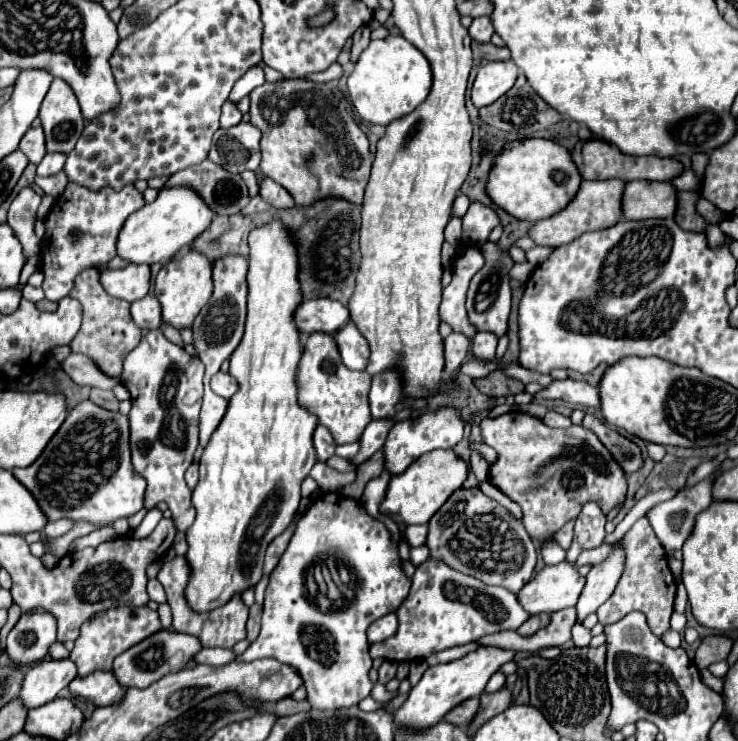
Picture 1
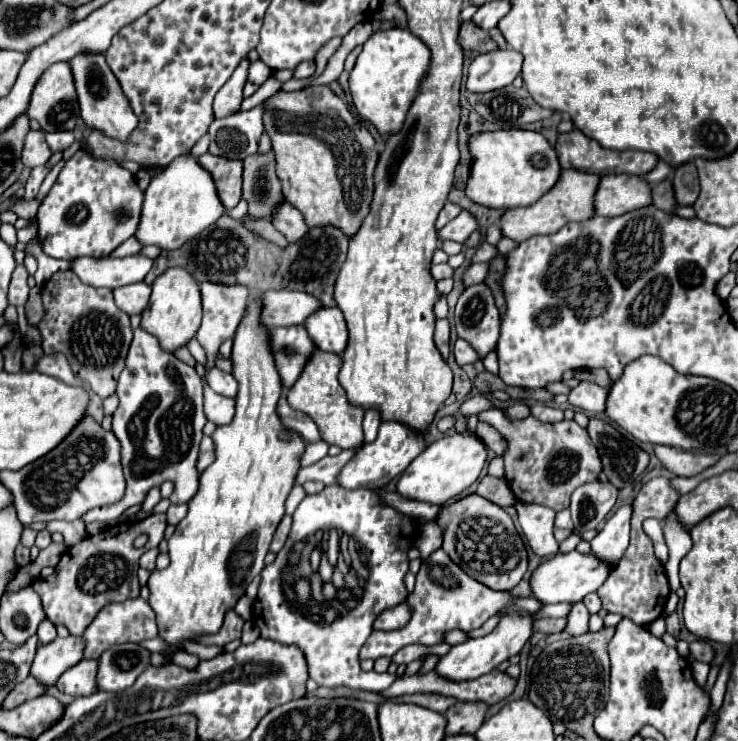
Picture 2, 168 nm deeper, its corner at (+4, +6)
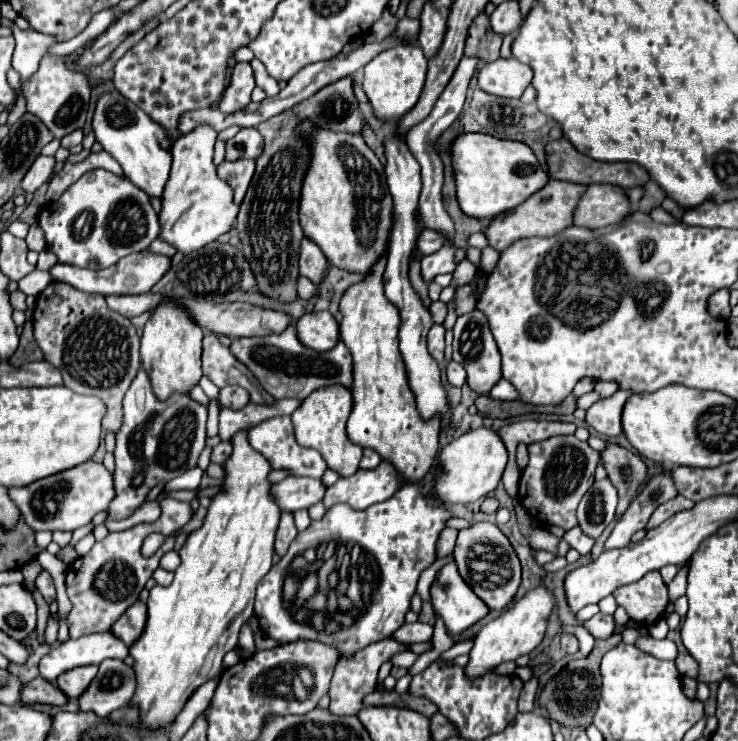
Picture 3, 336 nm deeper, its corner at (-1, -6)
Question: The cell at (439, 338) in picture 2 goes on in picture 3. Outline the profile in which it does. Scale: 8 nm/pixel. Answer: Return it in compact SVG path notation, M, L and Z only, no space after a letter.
M434 324L430 328L430 334L428 334L428 352L432 354L434 360L438 360L438 362L444 360L444 326Z

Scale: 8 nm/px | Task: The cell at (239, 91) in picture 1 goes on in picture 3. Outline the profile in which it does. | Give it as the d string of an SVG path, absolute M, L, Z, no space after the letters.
M256 58L250 62L250 66L252 66L252 70L254 70L254 78L256 78L256 86L260 86L268 96L276 96L278 92L280 92L280 88L278 88L278 82L266 72L266 68L264 68L264 64L260 64Z

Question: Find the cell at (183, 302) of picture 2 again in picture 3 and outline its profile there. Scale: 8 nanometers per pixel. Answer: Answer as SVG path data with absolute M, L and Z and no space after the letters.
M166 300L152 312L152 318L144 326L140 358L142 358L142 368L146 370L150 378L152 392L158 400L168 400L174 392L188 394L200 382L202 378L202 368L200 368L202 336L204 336L204 330L192 324L186 310L174 300Z

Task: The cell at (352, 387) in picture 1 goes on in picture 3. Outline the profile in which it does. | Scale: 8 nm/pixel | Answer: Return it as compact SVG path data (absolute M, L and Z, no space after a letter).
M318 388L314 396L306 398L302 402L302 408L292 414L296 440L304 448L314 448L320 452L320 456L326 460L328 468L334 470L338 476L352 476L358 470L358 464L362 460L362 448L356 444L350 444L346 436L346 420L352 412L354 400L352 392L346 392L346 388Z

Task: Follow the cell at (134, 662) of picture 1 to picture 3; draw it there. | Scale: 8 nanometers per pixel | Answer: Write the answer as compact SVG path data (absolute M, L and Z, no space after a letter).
M104 660L86 692L78 696L78 706L82 712L92 712L98 718L108 716L128 706L134 688L136 676L130 666L122 660Z

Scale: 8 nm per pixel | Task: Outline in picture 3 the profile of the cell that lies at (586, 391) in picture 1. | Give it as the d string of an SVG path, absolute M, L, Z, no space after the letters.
M618 390L614 396L596 402L586 412L588 426L604 436L620 436L622 434L622 410L630 396L632 396L632 390Z

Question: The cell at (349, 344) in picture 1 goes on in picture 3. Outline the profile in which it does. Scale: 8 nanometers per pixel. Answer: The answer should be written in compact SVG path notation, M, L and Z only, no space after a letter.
M308 312L296 320L296 334L304 346L324 352L338 342L338 322L330 312Z

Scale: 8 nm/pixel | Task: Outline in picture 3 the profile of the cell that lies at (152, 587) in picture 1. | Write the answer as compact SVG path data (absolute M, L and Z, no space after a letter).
M176 550L166 552L166 554L162 556L162 560L160 560L160 566L164 566L166 570L176 570L176 568L180 566L180 556L178 556L178 552L176 552Z

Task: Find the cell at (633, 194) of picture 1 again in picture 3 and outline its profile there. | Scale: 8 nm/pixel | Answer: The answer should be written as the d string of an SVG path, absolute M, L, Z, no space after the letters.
M590 184L576 204L574 224L602 228L622 220L630 210L630 202L622 188L614 188L614 184Z

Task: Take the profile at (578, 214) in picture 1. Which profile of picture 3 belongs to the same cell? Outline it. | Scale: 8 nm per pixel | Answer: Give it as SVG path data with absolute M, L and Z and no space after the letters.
M550 180L546 182L544 188L540 188L538 192L534 192L528 200L524 200L518 208L508 212L502 212L498 216L492 218L492 222L488 224L488 228L484 230L488 244L502 252L504 248L508 248L514 240L518 238L528 238L528 236L554 236L558 232L562 232L564 228L568 228L572 224L572 214L574 214L574 204L578 204L578 196L584 192L586 188L580 184L566 184L560 180Z

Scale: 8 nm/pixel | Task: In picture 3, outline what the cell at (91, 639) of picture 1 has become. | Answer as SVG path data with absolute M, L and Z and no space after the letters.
M136 600L120 618L118 622L114 622L114 628L112 632L124 640L128 646L142 634L144 630L144 624L146 624L146 604L142 600Z

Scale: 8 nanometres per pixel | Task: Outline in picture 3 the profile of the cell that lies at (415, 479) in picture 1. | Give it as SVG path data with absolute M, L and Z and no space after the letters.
M478 428L472 432L462 434L460 438L452 440L440 452L440 464L436 470L436 496L442 504L470 504L488 496L496 490L506 464L508 464L508 450L504 448L502 438L492 428Z

